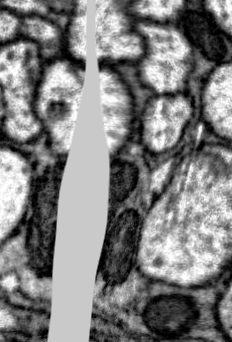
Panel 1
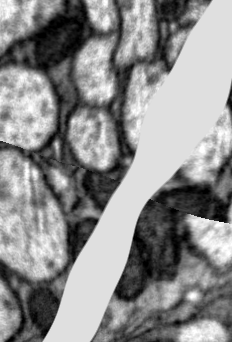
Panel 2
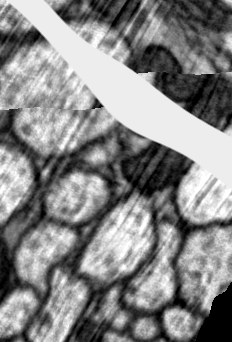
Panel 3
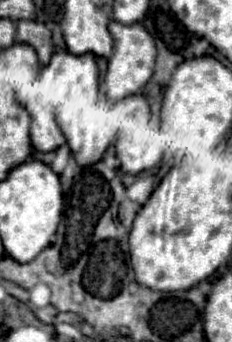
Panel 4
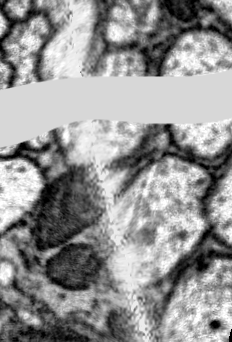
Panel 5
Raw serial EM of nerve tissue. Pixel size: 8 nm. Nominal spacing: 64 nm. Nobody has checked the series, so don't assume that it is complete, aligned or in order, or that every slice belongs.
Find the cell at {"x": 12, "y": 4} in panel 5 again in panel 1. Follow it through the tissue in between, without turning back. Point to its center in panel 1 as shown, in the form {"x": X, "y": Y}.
{"x": 6, "y": 26}

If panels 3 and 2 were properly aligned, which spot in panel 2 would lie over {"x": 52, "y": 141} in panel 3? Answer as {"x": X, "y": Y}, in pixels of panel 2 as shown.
{"x": 15, "y": 165}

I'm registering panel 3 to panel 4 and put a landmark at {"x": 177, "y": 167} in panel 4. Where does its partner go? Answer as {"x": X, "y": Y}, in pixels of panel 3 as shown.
{"x": 55, "y": 158}

